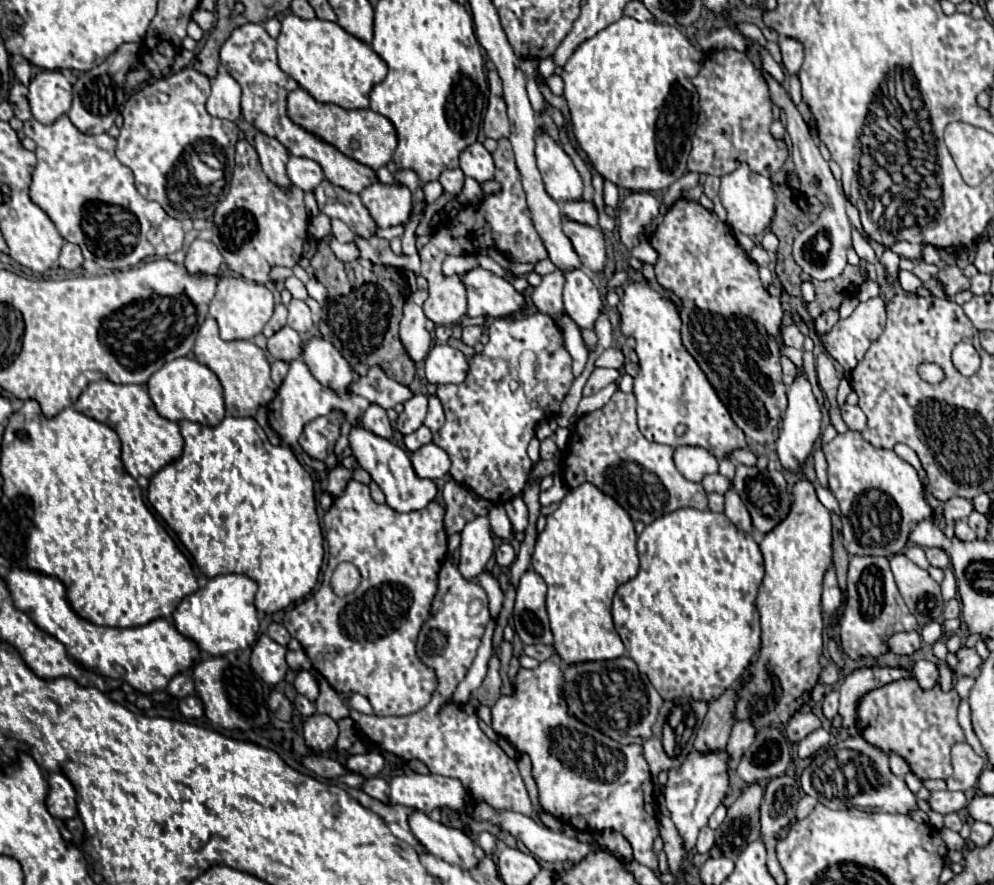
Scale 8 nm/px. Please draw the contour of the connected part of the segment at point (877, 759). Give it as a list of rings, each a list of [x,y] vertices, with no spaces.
[[[862,735],[848,737],[832,747],[822,747],[814,757],[812,763],[804,769],[800,777],[800,785],[806,795],[814,797],[818,803],[830,809],[870,809],[882,813],[904,813],[916,809],[916,797],[906,787],[904,779],[896,777],[890,771],[888,755],[880,753]]]

